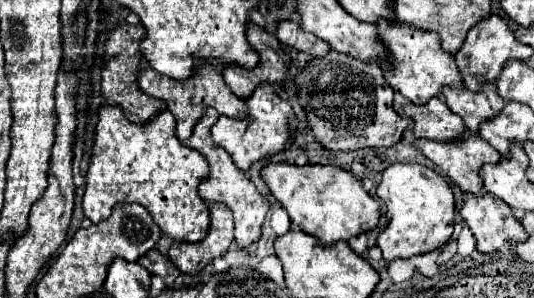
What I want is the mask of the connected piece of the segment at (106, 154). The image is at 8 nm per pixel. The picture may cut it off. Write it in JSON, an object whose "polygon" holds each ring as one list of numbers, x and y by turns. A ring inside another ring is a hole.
{"polygon":[[103,105,99,107,97,117,99,121,95,125,95,143,91,149,91,161,85,175,85,195,83,195,85,217,91,219,93,223,99,223,101,219,107,219,113,205,139,203,151,213,153,221,165,235,173,237,175,241,191,241,191,243,201,241,209,229,209,205,197,195,197,185,203,177,207,177,209,165,199,151,183,145,175,137,173,115,167,109,163,109,147,123,131,123,121,113,119,107]]}

